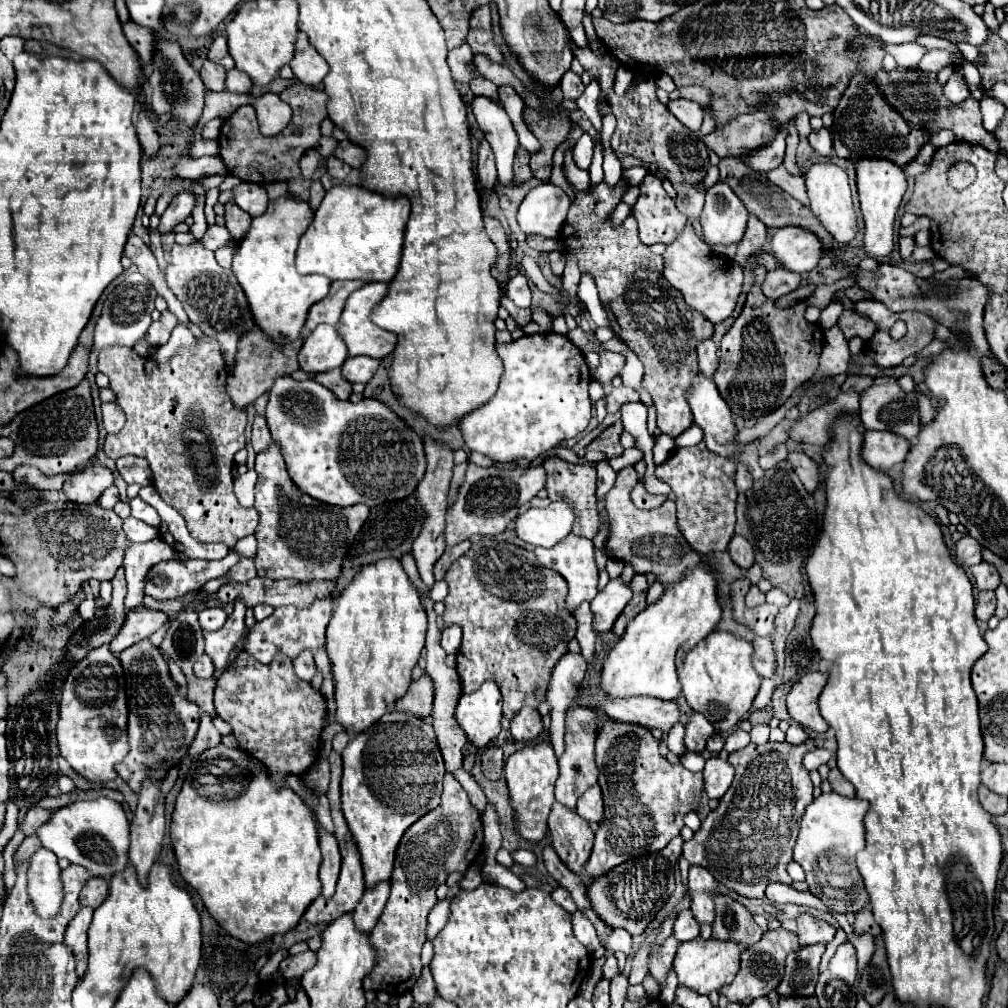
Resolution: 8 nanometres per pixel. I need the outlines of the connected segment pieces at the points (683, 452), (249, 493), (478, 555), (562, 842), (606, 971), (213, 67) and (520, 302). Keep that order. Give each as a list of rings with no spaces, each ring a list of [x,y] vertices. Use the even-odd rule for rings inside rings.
[[[699,442],[689,448],[677,448],[675,454],[655,468],[655,476],[671,486],[671,492],[677,496],[677,526],[689,546],[699,552],[727,550],[729,540],[733,538],[735,528],[735,468],[737,452],[733,456],[721,456],[711,452],[705,442]]]
[[[247,470],[245,474],[235,478],[235,494],[239,498],[239,502],[245,508],[253,506],[253,490],[255,490],[255,482],[257,482],[257,472],[255,470]]]
[[[483,538],[471,544],[471,550],[463,554],[445,574],[449,594],[445,598],[443,620],[447,626],[457,624],[463,630],[463,642],[457,654],[457,674],[461,678],[463,692],[473,692],[485,680],[497,682],[503,696],[503,716],[509,720],[523,706],[537,708],[545,700],[545,682],[549,670],[557,664],[557,658],[567,652],[567,642],[575,638],[577,620],[565,610],[567,582],[561,574],[539,566],[533,552],[499,542],[495,538]],[[523,640],[551,640],[551,644],[525,644]]]
[[[555,802],[549,814],[549,832],[551,844],[565,866],[581,874],[593,846],[593,830],[587,820],[575,814],[575,810]]]
[[[609,954],[607,960],[605,960],[605,966],[603,966],[603,978],[611,980],[611,978],[615,978],[617,974],[621,974],[621,972],[619,972],[619,966],[617,966],[617,958],[615,958],[613,954]]]
[[[205,60],[203,62],[203,68],[201,68],[201,78],[207,86],[207,90],[213,90],[213,92],[221,92],[225,88],[225,68],[211,62],[211,60]]]
[[[517,274],[515,278],[509,280],[507,284],[507,294],[505,294],[515,306],[529,308],[531,306],[531,290],[527,284],[527,278],[523,274]]]

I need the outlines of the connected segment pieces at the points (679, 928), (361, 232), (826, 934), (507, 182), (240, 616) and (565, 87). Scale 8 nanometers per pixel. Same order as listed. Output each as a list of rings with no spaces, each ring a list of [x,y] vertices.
[[[689,910],[681,912],[675,920],[675,926],[673,926],[673,936],[677,936],[679,942],[687,942],[687,940],[693,940],[699,936],[699,928],[697,928],[697,922],[693,922],[691,918],[693,914]]]
[[[351,184],[333,186],[317,208],[315,220],[299,240],[297,270],[301,274],[323,274],[331,280],[389,284],[397,274],[409,212],[411,204],[405,196],[391,198]]]
[[[799,914],[797,916],[797,936],[801,946],[817,944],[817,942],[831,942],[835,936],[835,928],[829,926],[825,920],[815,918],[811,914]]]
[[[475,96],[471,108],[479,128],[485,134],[485,140],[491,144],[491,150],[495,154],[501,188],[513,186],[515,184],[513,162],[515,162],[515,150],[519,146],[519,140],[507,112],[485,96]]]
[[[235,602],[233,614],[227,618],[225,626],[217,632],[205,632],[205,652],[211,656],[215,664],[217,676],[231,668],[237,662],[237,646],[245,634],[245,606]]]
[[[567,70],[565,76],[561,78],[561,90],[563,90],[563,96],[565,96],[567,100],[577,100],[577,98],[583,94],[585,86],[583,86],[581,78],[579,78],[575,72]]]

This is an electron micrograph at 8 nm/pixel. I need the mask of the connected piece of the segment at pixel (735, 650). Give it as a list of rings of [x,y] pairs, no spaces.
[[[713,630],[687,652],[679,650],[677,674],[689,706],[701,712],[717,732],[731,730],[747,714],[761,684],[761,676],[753,668],[753,644],[721,630]]]

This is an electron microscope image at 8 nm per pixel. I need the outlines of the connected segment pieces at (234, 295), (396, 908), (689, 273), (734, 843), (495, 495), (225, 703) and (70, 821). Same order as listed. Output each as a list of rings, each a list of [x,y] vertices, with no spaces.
[[[193,242],[185,246],[173,244],[169,256],[171,260],[165,268],[165,278],[167,278],[169,288],[181,300],[189,320],[197,324],[205,336],[211,336],[219,342],[225,364],[233,368],[239,338],[247,334],[249,330],[257,328],[241,284],[237,282],[233,270],[221,268],[213,252],[207,250],[201,242]]]
[[[447,774],[443,778],[441,806],[417,820],[397,846],[395,868],[391,874],[391,896],[371,930],[373,946],[377,946],[377,966],[365,976],[363,988],[375,992],[387,992],[393,998],[407,994],[421,974],[421,946],[427,940],[427,916],[437,902],[435,890],[453,872],[465,872],[467,866],[483,850],[483,826],[479,812],[471,806],[463,786]]]
[[[685,226],[685,230],[681,232],[681,238],[677,238],[677,242],[669,244],[665,254],[665,270],[663,270],[663,278],[677,288],[685,302],[699,310],[705,318],[709,318],[713,324],[725,320],[735,304],[737,304],[737,296],[741,294],[741,284],[743,284],[743,268],[729,258],[721,258],[715,252],[711,252],[695,234],[693,226]]]
[[[807,738],[803,744],[767,742],[763,752],[757,752],[757,744],[749,742],[743,750],[729,754],[729,762],[735,768],[735,780],[727,794],[719,800],[719,806],[707,814],[695,836],[683,844],[683,858],[693,866],[707,868],[717,882],[737,892],[743,898],[763,898],[769,882],[791,884],[787,864],[793,860],[793,846],[799,834],[801,816],[813,800],[813,784],[809,770],[803,766],[803,756],[815,748],[815,740]]]
[[[469,464],[465,482],[459,486],[453,504],[447,508],[445,520],[445,544],[455,546],[463,540],[471,540],[477,536],[497,536],[507,524],[517,516],[517,506],[523,506],[545,486],[545,470],[543,466],[529,466],[517,470],[503,468],[481,468]]]
[[[241,652],[241,662],[237,662],[233,670],[227,670],[225,674],[221,674],[221,678],[217,678],[215,710],[217,716],[221,716],[233,728],[233,736],[241,742],[241,748],[261,760],[275,782],[285,784],[285,772],[301,774],[317,760],[319,734],[327,726],[327,704],[321,692],[315,692],[309,682],[303,682],[293,672],[293,662],[285,656],[275,658],[271,664],[261,664]]]
[[[95,798],[95,800],[77,800],[73,804],[67,804],[59,810],[51,812],[49,822],[37,828],[35,836],[41,840],[41,846],[51,850],[57,858],[67,858],[71,864],[79,864],[87,868],[93,876],[109,878],[113,872],[121,872],[127,864],[127,850],[129,850],[129,820],[121,808],[119,802],[111,798]]]

